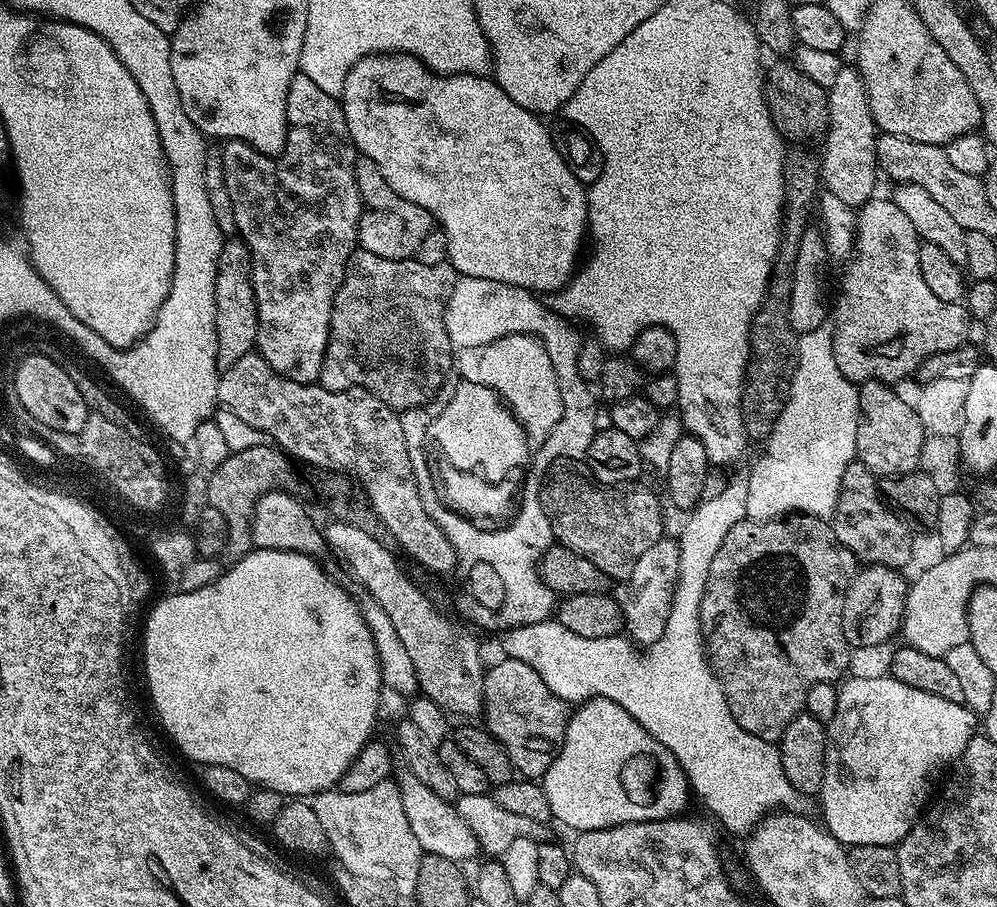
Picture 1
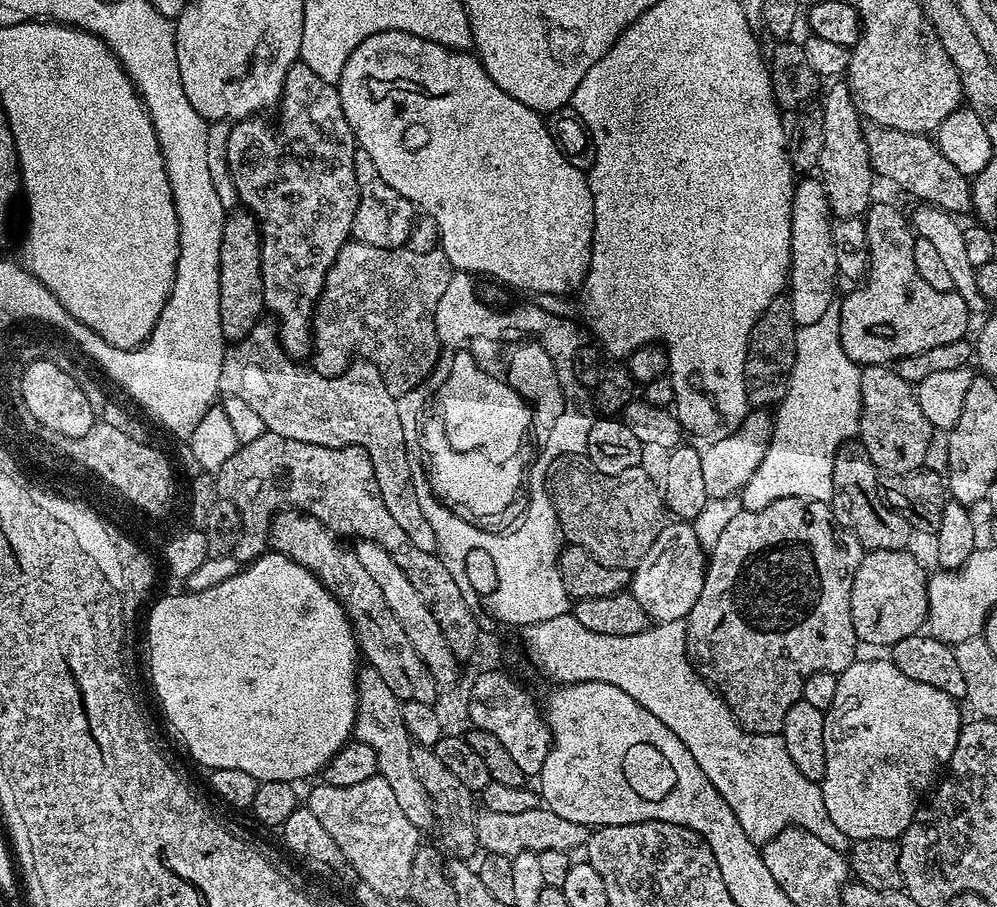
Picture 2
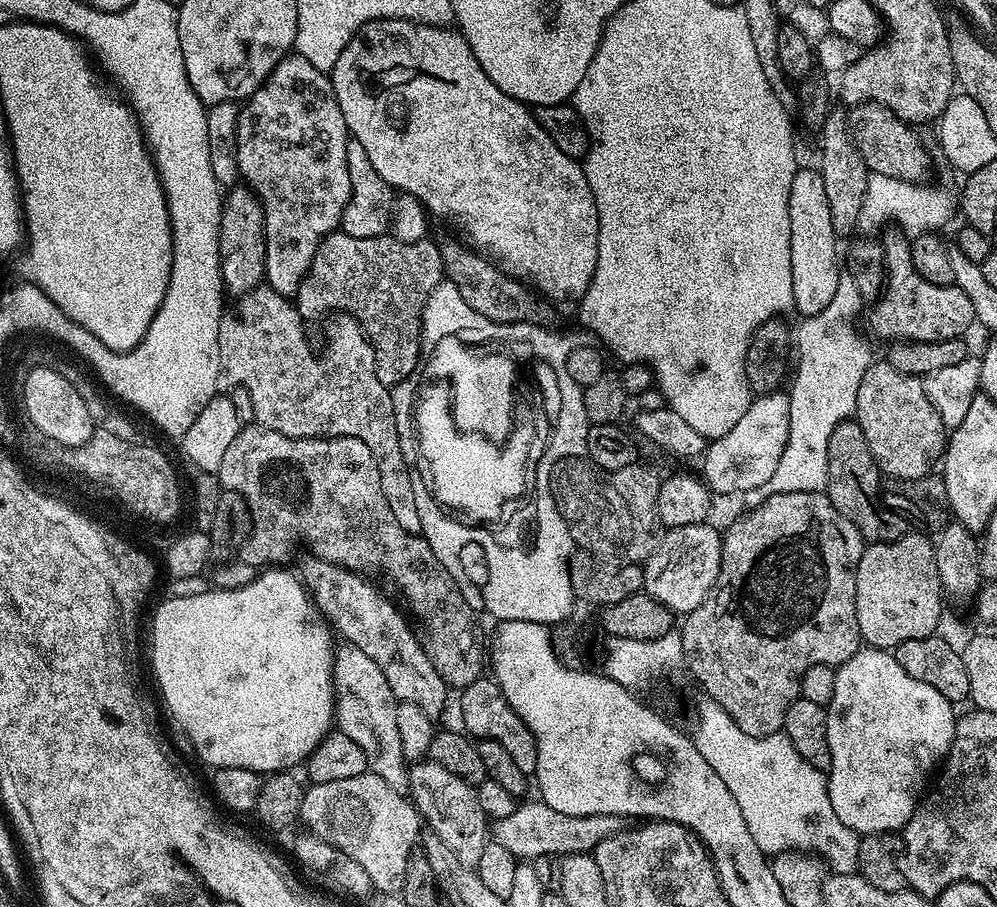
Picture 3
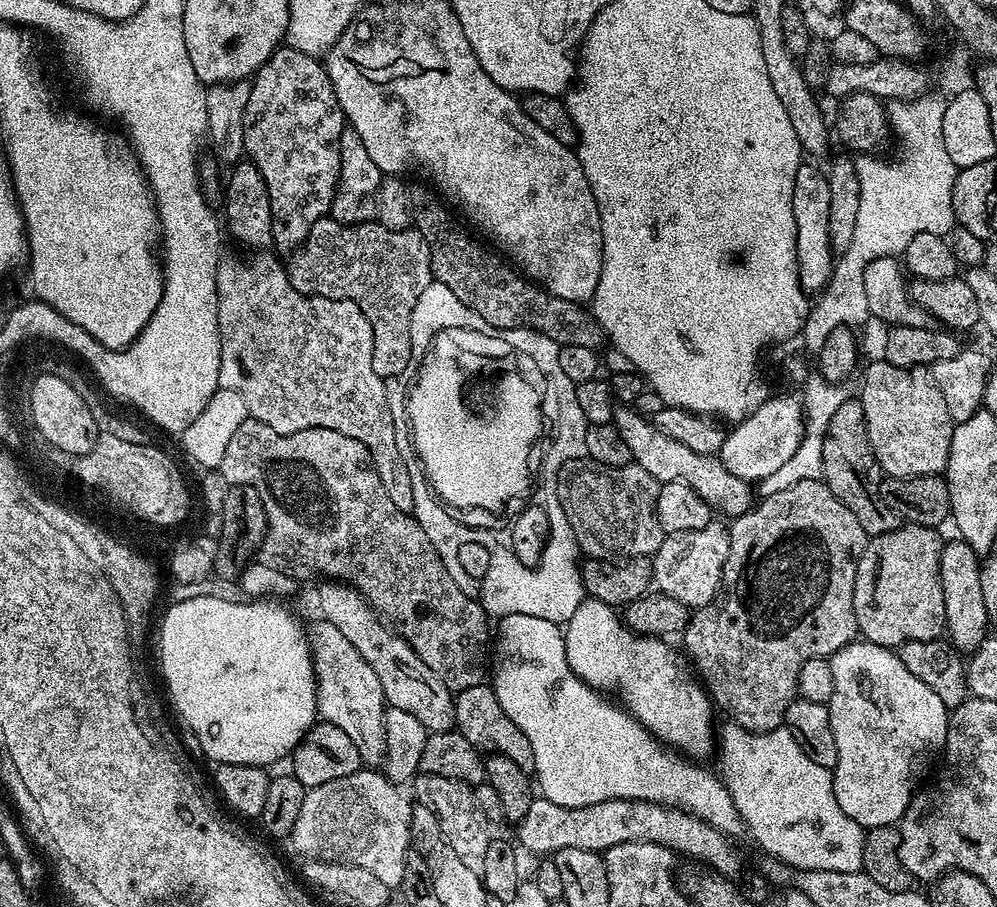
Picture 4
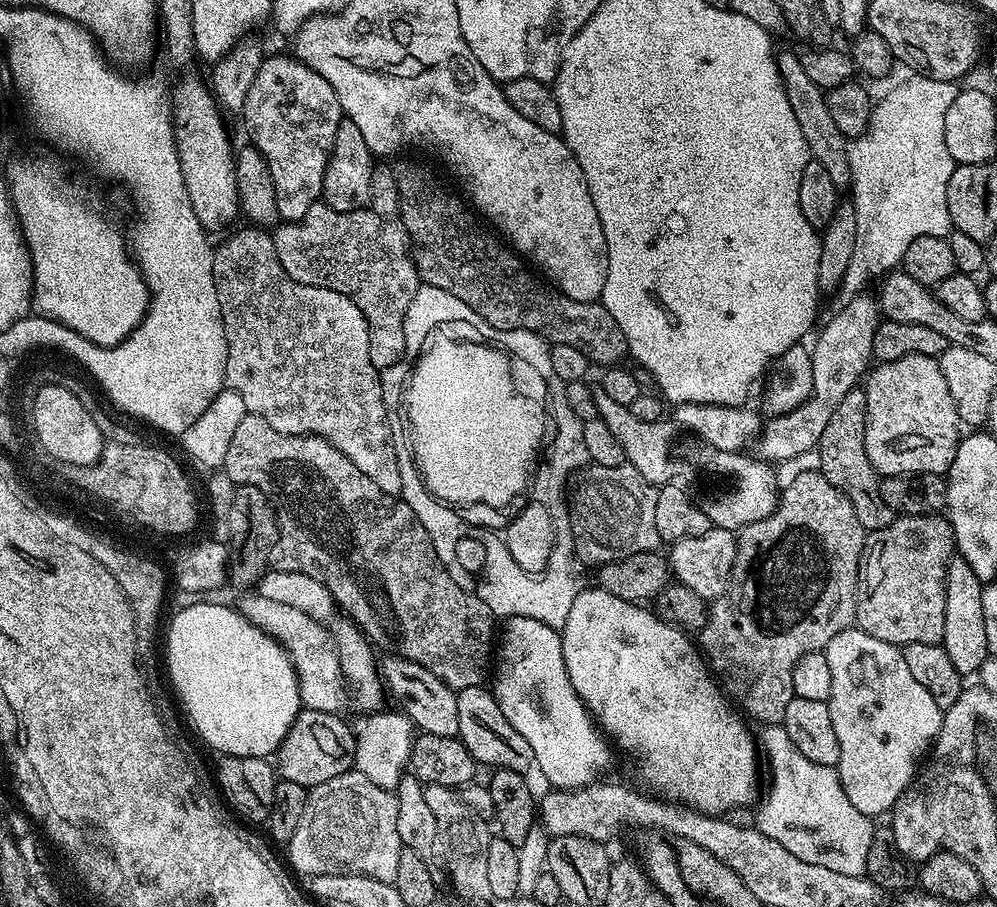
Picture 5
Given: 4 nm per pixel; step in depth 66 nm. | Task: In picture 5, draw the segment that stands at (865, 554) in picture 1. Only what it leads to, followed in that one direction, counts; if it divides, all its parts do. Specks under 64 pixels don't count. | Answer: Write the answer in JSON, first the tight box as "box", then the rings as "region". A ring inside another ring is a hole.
{"box":[818,386,894,532],"region":[[[857,386],[850,390],[842,402],[835,407],[826,430],[818,445],[820,454],[819,472],[823,474],[834,487],[842,490],[846,498],[850,498],[850,506],[854,506],[854,514],[858,514],[858,522],[868,532],[882,530],[890,526],[894,513],[882,498],[880,481],[882,479],[875,466],[870,462],[870,454],[866,454],[866,422],[868,421],[868,407],[864,388]]]}

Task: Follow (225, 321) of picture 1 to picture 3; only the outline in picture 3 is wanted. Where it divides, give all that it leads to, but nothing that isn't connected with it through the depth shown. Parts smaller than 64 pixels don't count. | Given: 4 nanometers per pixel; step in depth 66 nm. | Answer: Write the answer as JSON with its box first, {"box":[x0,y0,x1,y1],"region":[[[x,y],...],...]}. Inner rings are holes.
{"box":[220,186,265,297],"region":[[[232,186],[223,193],[220,206],[220,273],[229,297],[245,296],[265,283],[264,215],[260,199],[247,186]]]}

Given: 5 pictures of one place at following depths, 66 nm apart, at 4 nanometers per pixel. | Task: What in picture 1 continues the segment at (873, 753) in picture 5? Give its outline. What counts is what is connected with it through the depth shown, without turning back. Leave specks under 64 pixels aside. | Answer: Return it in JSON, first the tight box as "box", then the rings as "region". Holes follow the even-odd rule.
{"box":[818,674,978,846],"region":[[[890,674],[847,680],[839,685],[838,710],[834,710],[834,718],[826,726],[828,749],[824,781],[818,793],[820,808],[824,811],[822,824],[845,846],[896,846],[925,811],[933,795],[932,779],[944,767],[955,765],[972,737],[977,735],[978,720],[964,704],[946,702],[946,698],[938,698],[938,694],[926,694],[926,690],[914,690],[914,686],[906,686],[906,682],[898,682],[898,678]]]}

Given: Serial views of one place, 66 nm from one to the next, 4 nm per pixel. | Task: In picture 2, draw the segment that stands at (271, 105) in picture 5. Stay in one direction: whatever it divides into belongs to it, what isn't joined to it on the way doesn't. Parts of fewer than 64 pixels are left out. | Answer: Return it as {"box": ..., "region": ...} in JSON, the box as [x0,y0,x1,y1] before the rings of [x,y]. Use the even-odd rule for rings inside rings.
{"box":[226,62,358,358],"region":[[[302,62],[293,64],[286,74],[279,112],[280,125],[276,129],[260,120],[264,118],[235,121],[230,130],[230,142],[226,142],[226,162],[230,166],[230,178],[234,178],[234,190],[238,190],[239,203],[251,212],[260,228],[265,309],[276,315],[274,324],[285,352],[292,358],[304,358],[312,348],[311,321],[320,291],[324,289],[324,278],[352,234],[354,210],[358,210],[354,174],[354,154],[358,145],[342,110],[339,87],[322,82],[322,78]]]}

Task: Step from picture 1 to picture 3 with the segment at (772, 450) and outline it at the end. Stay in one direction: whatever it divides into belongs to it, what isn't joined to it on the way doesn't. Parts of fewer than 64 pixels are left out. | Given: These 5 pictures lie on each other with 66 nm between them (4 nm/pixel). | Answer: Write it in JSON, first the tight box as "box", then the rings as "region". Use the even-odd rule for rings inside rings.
{"box":[742,275,874,508],"region":[[[841,275],[834,299],[826,310],[817,316],[803,317],[794,328],[794,375],[792,389],[787,389],[790,402],[789,438],[778,468],[765,485],[743,493],[742,500],[748,508],[756,508],[776,492],[819,492],[828,486],[828,443],[834,426],[849,419],[855,413],[858,398],[858,382],[862,374],[874,363],[874,356],[868,353],[860,341],[852,319],[862,305],[858,286],[851,276]]]}

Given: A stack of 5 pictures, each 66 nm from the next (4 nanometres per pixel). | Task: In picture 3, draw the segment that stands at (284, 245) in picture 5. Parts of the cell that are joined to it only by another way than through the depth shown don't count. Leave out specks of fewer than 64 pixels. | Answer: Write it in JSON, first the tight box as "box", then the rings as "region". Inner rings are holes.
{"box":[294,230,444,386],"region":[[[337,230],[321,240],[318,250],[312,259],[310,270],[308,271],[307,276],[304,277],[303,282],[300,284],[300,289],[294,294],[294,300],[300,309],[300,315],[307,321],[312,322],[312,319],[314,319],[315,316],[320,316],[323,312],[337,311],[336,313],[338,314],[349,314],[355,317],[356,321],[363,326],[364,332],[367,334],[368,340],[372,344],[374,358],[376,359],[376,373],[378,374],[378,378],[383,382],[383,384],[389,386],[395,386],[395,384],[402,383],[412,371],[417,371],[419,365],[418,354],[420,352],[420,324],[423,318],[423,306],[424,303],[427,302],[428,295],[431,294],[436,286],[438,286],[444,276],[444,263],[440,257],[440,244],[436,242],[431,244],[430,241],[431,239],[425,238],[421,240],[419,244],[411,244],[410,242],[402,242],[391,234],[375,236],[374,238],[350,238],[350,234]]]}

